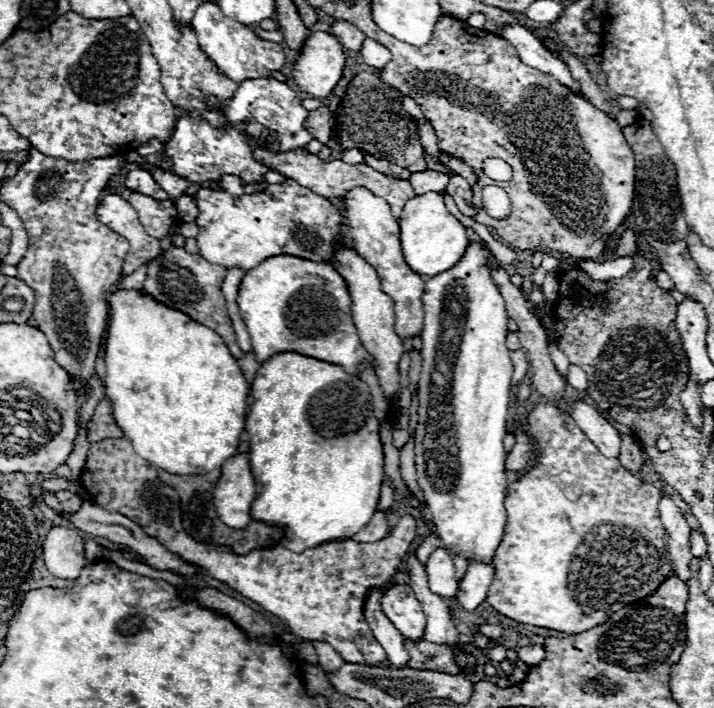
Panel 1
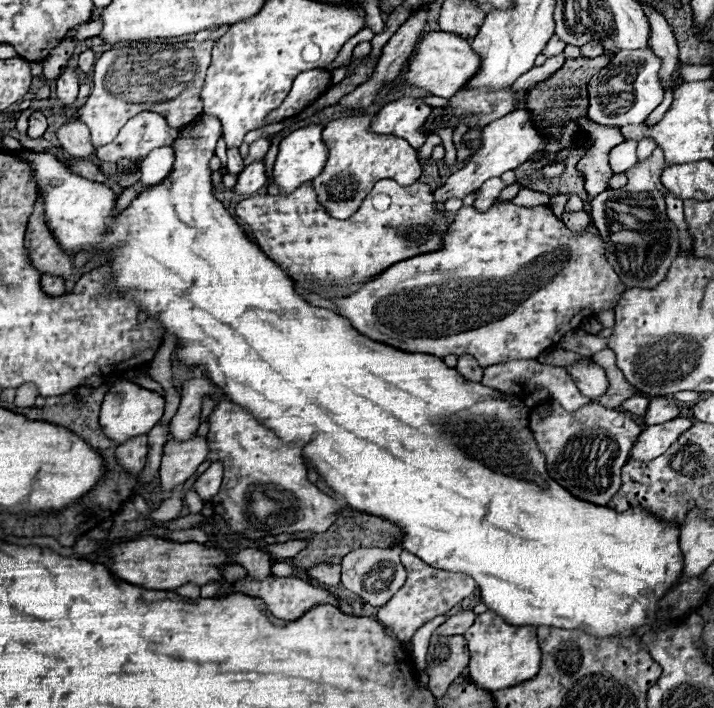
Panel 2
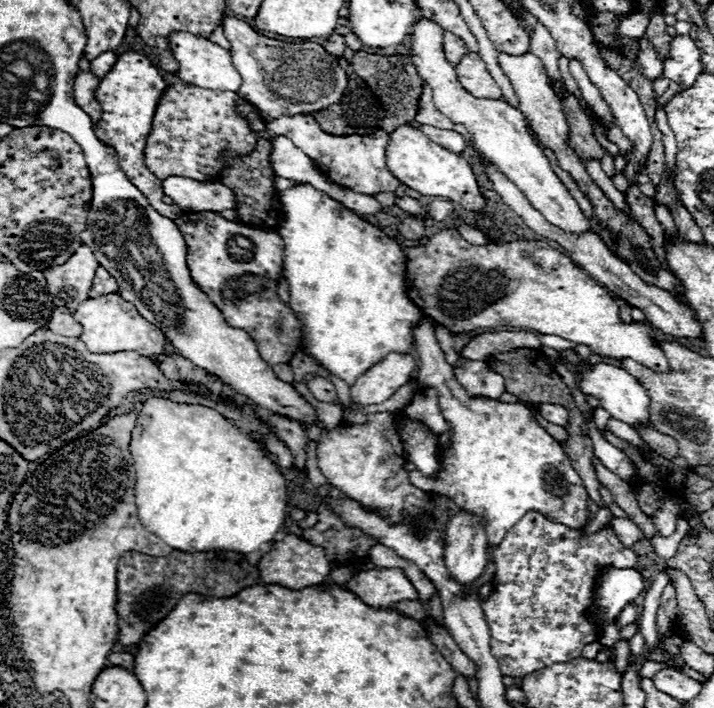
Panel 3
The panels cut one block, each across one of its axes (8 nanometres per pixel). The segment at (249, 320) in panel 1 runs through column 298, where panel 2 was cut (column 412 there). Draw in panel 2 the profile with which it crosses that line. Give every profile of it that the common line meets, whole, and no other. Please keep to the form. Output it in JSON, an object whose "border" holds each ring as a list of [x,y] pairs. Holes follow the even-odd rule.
{"border":[[[496,202],[488,212],[476,212],[472,206],[468,208],[460,208],[454,222],[450,224],[442,248],[438,252],[430,252],[430,254],[420,254],[418,258],[408,258],[406,262],[396,262],[394,266],[390,266],[390,270],[384,270],[382,274],[378,274],[378,278],[372,278],[368,284],[362,286],[362,290],[358,290],[352,296],[346,298],[336,298],[334,304],[342,310],[342,316],[348,318],[352,322],[352,326],[362,332],[364,336],[370,336],[372,340],[384,342],[392,348],[404,350],[404,352],[412,352],[412,354],[432,354],[438,358],[444,358],[448,354],[454,356],[464,356],[470,354],[478,360],[478,364],[482,368],[486,366],[494,366],[506,360],[532,360],[538,358],[540,352],[544,352],[546,348],[552,348],[554,344],[560,342],[560,338],[578,328],[582,324],[584,318],[592,316],[594,312],[600,310],[612,310],[616,306],[616,302],[620,300],[620,296],[624,294],[624,286],[618,282],[618,276],[614,274],[612,266],[608,264],[608,260],[604,258],[604,242],[598,236],[598,230],[594,228],[594,224],[590,224],[586,228],[586,232],[582,236],[574,234],[572,230],[568,230],[554,214],[550,208],[546,206],[536,206],[536,208],[522,208],[522,206],[514,206],[510,202]]]}

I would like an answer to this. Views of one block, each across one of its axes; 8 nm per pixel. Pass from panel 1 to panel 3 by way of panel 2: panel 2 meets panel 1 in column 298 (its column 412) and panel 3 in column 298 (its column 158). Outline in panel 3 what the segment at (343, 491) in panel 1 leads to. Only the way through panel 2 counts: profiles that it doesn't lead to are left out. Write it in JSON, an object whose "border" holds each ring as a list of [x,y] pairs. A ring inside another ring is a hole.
{"border":[[[296,184],[288,190],[282,190],[278,192],[278,200],[284,210],[284,220],[278,226],[278,234],[282,236],[286,250],[284,278],[288,280],[290,288],[288,306],[302,324],[302,350],[312,356],[318,366],[344,380],[348,386],[352,386],[366,370],[370,370],[390,352],[410,354],[414,344],[412,326],[418,324],[424,314],[406,296],[406,258],[400,244],[310,184]]]}

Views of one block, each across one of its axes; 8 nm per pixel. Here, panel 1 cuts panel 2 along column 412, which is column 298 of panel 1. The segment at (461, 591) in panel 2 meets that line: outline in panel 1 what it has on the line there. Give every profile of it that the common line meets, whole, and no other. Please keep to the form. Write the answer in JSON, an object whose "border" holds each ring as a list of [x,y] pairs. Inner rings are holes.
{"border":[[[126,436],[104,438],[90,444],[80,482],[94,504],[138,522],[138,526],[162,542],[166,550],[258,602],[268,612],[284,620],[296,636],[328,642],[346,662],[374,666],[376,662],[386,660],[384,648],[376,642],[364,618],[364,598],[370,588],[384,586],[396,576],[400,560],[410,550],[416,536],[416,522],[412,516],[402,516],[390,536],[376,542],[338,540],[326,542],[318,548],[308,548],[302,554],[294,554],[278,544],[240,556],[230,552],[228,546],[204,544],[186,534],[178,492],[160,482],[158,466],[140,458],[132,444],[126,442]]]}

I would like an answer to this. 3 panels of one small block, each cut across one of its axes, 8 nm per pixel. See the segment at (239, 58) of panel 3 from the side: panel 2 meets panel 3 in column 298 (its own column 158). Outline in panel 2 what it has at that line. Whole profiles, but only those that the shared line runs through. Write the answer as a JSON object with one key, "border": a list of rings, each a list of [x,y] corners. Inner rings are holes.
{"border":[[[214,42],[136,44],[104,52],[94,64],[94,86],[86,104],[78,108],[78,120],[92,132],[96,148],[112,142],[120,128],[140,112],[162,114],[172,128],[184,128],[202,114],[202,84],[210,64]]]}

